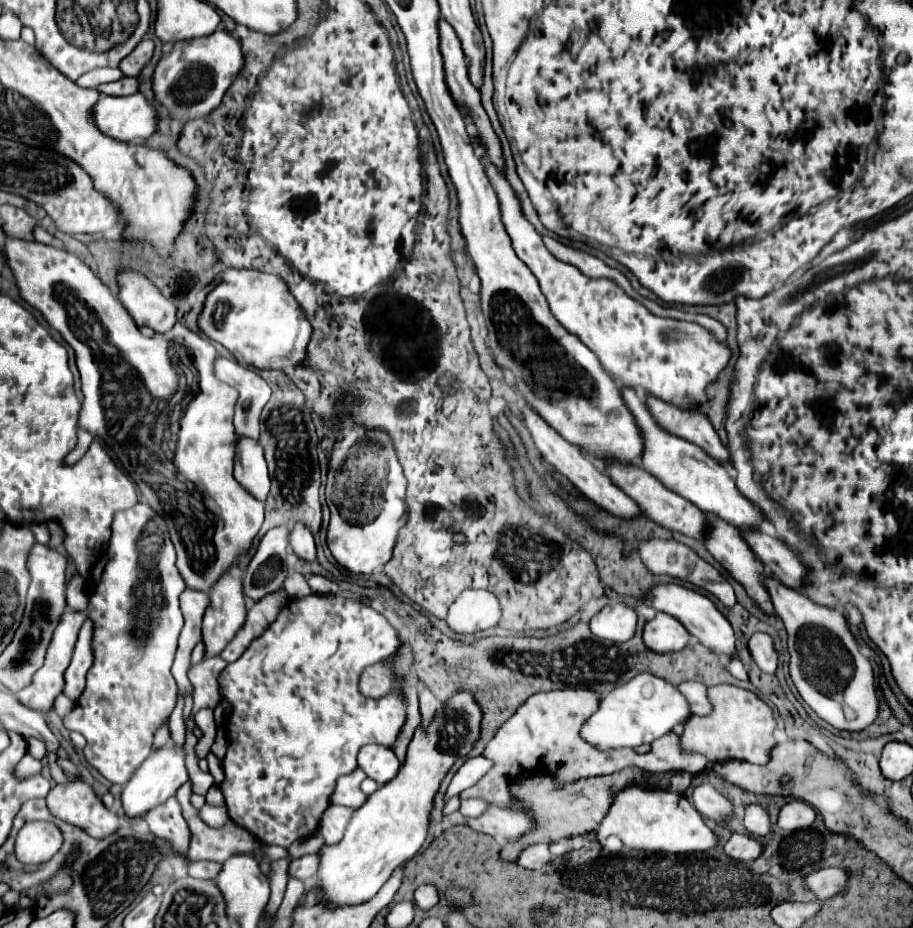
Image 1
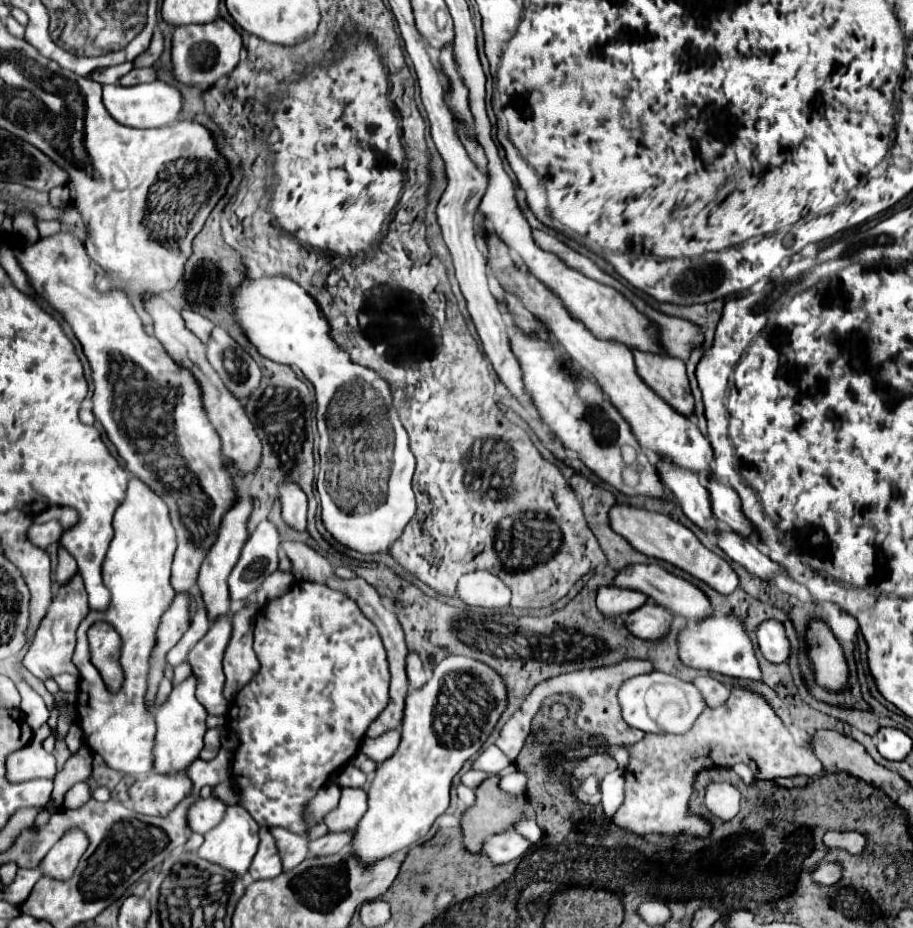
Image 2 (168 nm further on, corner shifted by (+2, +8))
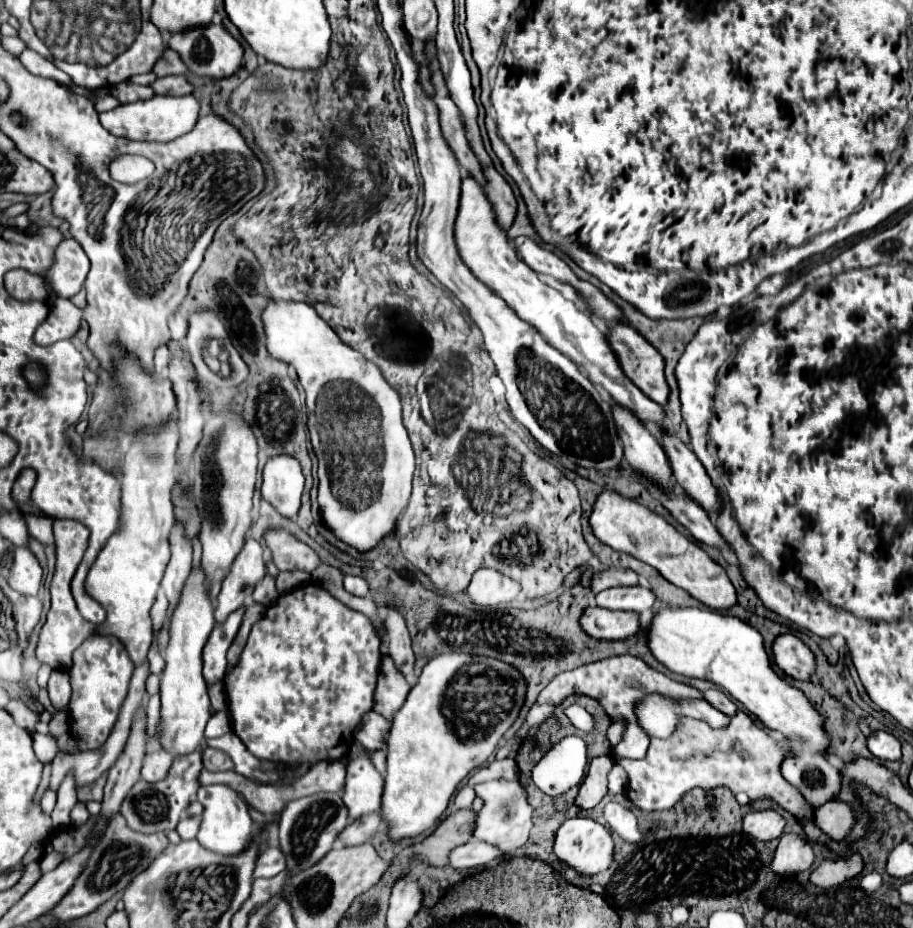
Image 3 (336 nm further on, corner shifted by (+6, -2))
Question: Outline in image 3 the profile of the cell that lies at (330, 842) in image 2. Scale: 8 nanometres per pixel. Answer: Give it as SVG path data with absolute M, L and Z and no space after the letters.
M376 811L374 815L364 815L362 819L356 819L338 835L338 845L350 847L350 845L362 845L370 841L370 837L376 835L378 827L382 825L382 815Z

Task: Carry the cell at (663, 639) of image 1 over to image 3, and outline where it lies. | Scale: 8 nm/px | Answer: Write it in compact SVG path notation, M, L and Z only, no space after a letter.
M586 607L580 617L582 629L590 633L592 639L626 639L636 635L640 623L636 613L622 611L606 611L602 607Z

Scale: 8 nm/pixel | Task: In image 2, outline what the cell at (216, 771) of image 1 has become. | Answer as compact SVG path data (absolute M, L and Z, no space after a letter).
M190 677L184 683L176 685L168 697L168 701L156 711L156 737L154 737L154 773L176 773L184 771L192 761L200 757L204 747L206 733L206 709L198 703L196 695L196 679Z

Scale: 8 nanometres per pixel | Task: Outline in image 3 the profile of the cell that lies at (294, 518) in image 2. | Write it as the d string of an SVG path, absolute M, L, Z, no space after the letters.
M290 455L268 459L262 469L262 497L284 517L294 519L300 509L304 475L300 463Z

